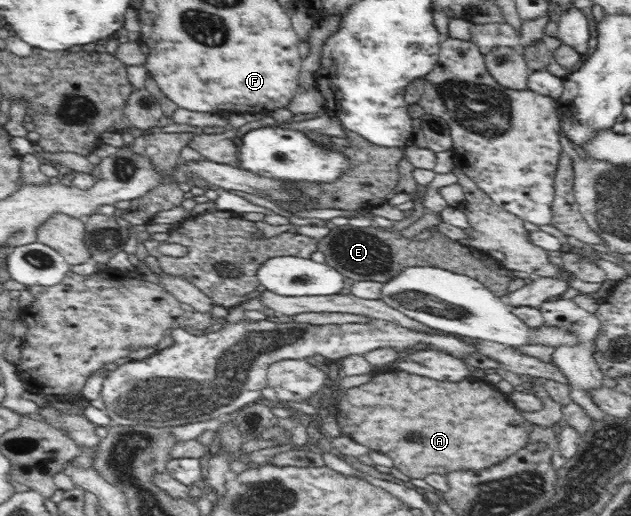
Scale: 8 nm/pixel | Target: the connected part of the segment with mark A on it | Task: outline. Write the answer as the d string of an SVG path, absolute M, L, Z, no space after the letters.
M388 371L385 373L373 373L370 381L344 391L344 395L337 401L336 417L341 428L342 435L352 438L356 443L361 443L369 448L369 450L376 450L382 452L384 455L390 457L393 465L400 469L404 475L414 479L424 479L430 473L440 473L447 475L450 472L458 470L482 470L490 466L496 465L510 457L516 451L522 449L530 440L531 432L534 425L524 419L521 410L510 401L509 397L504 396L494 384L480 379L464 378L459 382L438 381L437 379L430 379L422 377L420 374L408 373L404 371Z

